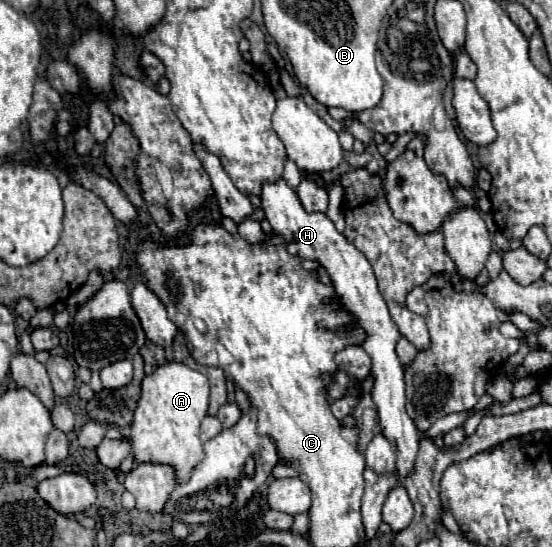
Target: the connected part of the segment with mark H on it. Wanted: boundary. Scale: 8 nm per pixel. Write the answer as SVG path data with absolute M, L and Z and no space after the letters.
M277 180L273 184L265 182L263 192L261 192L261 202L265 216L273 228L273 234L277 234L281 240L285 240L289 254L301 258L301 260L315 260L319 266L323 266L333 282L335 294L341 300L343 308L349 310L355 318L357 324L365 330L365 340L363 340L363 350L371 356L371 374L373 374L373 390L371 398L377 404L379 412L379 426L381 434L393 442L393 450L397 456L397 474L405 478L413 464L415 456L419 450L419 430L415 428L413 420L409 418L405 410L405 382L403 382L403 366L397 358L395 346L397 340L401 338L395 322L389 316L389 308L383 300L383 296L377 290L377 280L371 270L371 264L367 258L335 228L335 224L327 218L327 214L313 212L307 214L297 198L297 194L285 184L285 180Z

